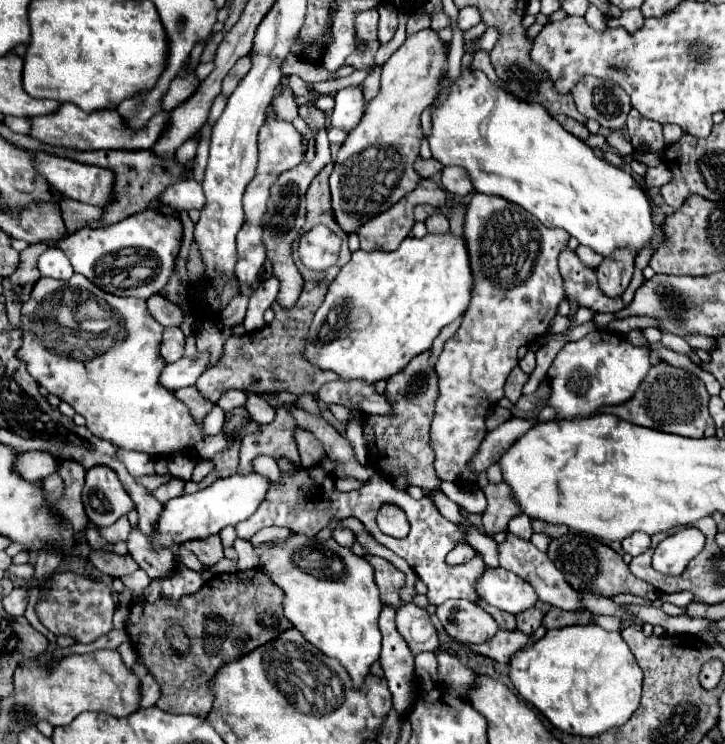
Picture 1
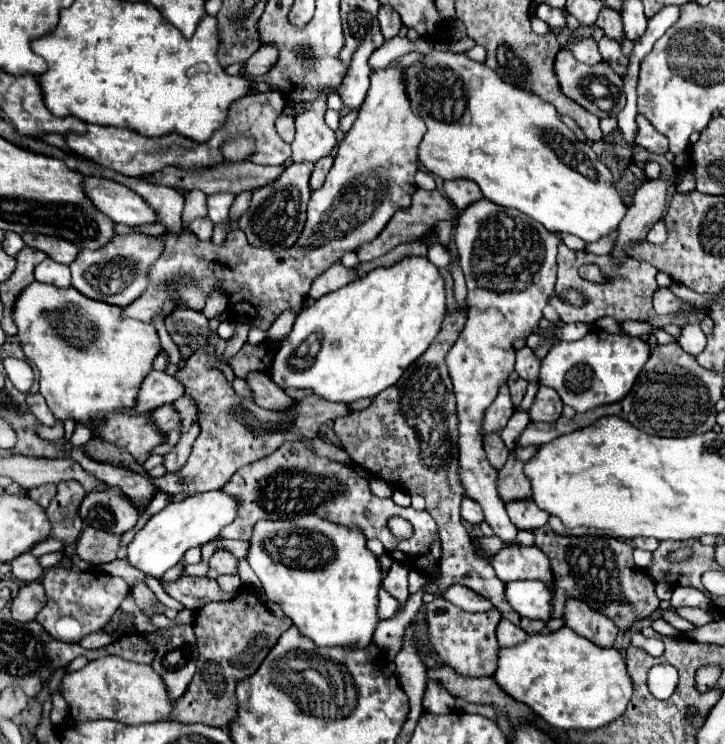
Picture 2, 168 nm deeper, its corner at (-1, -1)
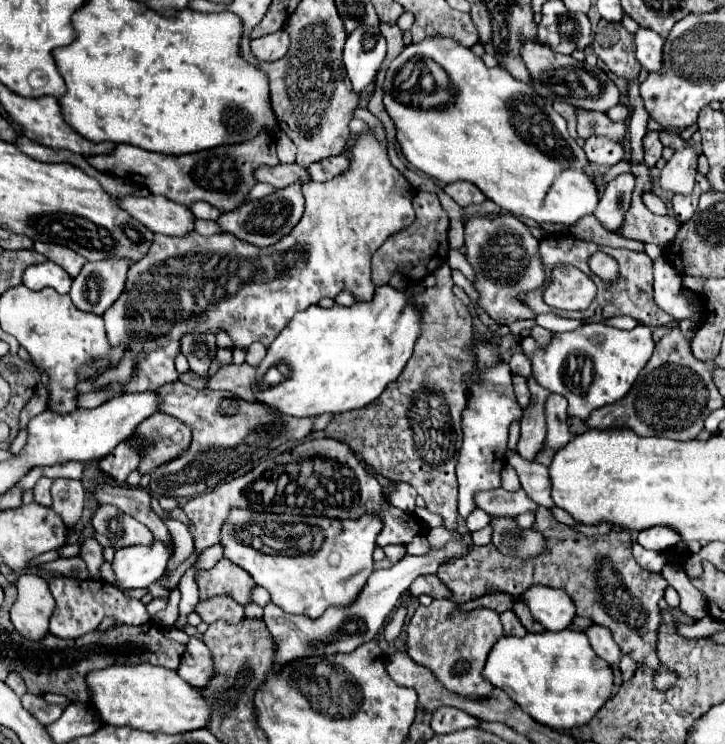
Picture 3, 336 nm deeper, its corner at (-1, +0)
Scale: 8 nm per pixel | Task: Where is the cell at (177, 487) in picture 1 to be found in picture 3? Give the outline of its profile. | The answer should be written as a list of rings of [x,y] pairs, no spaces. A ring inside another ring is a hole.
[[[155,412],[143,420],[137,430],[133,432],[133,444],[143,456],[143,462],[139,466],[143,474],[149,474],[161,464],[167,464],[167,460],[175,460],[191,444],[189,426],[181,424],[181,420],[173,420],[173,416],[165,416],[163,412]]]

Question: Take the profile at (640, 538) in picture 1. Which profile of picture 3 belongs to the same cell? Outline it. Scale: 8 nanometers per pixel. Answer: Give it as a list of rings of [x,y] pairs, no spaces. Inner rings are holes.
[[[653,526],[653,528],[641,530],[639,538],[637,538],[637,542],[643,548],[657,550],[657,552],[665,552],[665,550],[673,548],[679,540],[681,540],[681,536],[675,530],[667,528],[667,526]]]

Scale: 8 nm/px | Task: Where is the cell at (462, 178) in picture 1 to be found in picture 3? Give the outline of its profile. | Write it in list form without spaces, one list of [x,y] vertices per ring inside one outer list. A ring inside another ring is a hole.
[[[453,182],[453,184],[445,186],[445,192],[463,208],[469,204],[485,202],[483,192],[475,184],[469,184],[469,182]]]

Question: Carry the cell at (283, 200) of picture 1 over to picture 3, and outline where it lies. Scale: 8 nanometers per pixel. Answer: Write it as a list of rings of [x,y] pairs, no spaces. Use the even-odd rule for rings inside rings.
[[[291,184],[287,188],[279,188],[273,194],[255,200],[255,202],[245,202],[241,208],[235,208],[233,212],[223,212],[217,220],[219,228],[223,232],[231,232],[239,236],[245,242],[251,242],[255,246],[271,246],[279,242],[283,236],[287,236],[297,222],[303,216],[303,196],[301,196],[301,186]]]

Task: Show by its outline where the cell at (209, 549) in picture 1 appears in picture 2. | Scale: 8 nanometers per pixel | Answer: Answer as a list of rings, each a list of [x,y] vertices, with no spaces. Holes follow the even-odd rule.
[[[215,551],[209,561],[209,579],[217,579],[219,575],[237,575],[237,557],[229,551]]]

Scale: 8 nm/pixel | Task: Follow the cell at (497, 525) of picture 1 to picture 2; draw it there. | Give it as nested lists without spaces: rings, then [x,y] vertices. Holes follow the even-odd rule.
[[[511,455],[503,469],[499,471],[499,491],[505,503],[531,495],[531,481],[523,473],[523,465],[525,465],[523,461]]]

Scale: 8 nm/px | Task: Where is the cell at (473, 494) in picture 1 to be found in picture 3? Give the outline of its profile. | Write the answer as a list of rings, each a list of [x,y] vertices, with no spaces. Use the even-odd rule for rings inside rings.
[[[475,508],[475,510],[467,516],[467,520],[465,520],[465,524],[467,524],[467,528],[469,528],[471,532],[485,528],[489,522],[491,522],[491,516],[485,516],[485,512],[481,512],[479,508]]]

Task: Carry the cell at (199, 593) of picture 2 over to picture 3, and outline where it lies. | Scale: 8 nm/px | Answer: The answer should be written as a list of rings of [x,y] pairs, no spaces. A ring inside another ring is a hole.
[[[213,596],[209,600],[199,600],[199,604],[195,606],[195,612],[207,624],[213,624],[217,620],[235,624],[243,618],[243,606],[229,596]]]

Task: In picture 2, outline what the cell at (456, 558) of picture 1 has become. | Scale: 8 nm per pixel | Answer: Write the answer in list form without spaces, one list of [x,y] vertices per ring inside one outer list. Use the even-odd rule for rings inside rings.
[[[441,269],[441,277],[445,281],[447,293],[447,315],[443,319],[441,331],[437,333],[435,341],[429,349],[405,369],[403,377],[389,389],[377,395],[377,405],[369,405],[363,411],[349,413],[345,417],[337,417],[333,431],[341,441],[343,449],[351,455],[351,459],[367,469],[369,473],[377,475],[393,483],[395,487],[405,489],[411,495],[421,495],[427,501],[427,511],[433,515],[439,527],[441,537],[441,577],[427,585],[425,591],[439,591],[447,589],[453,583],[461,583],[475,593],[489,599],[505,619],[519,625],[529,635],[539,633],[545,625],[531,619],[517,615],[505,600],[505,593],[501,587],[505,583],[495,575],[491,563],[483,561],[473,553],[473,545],[469,545],[469,533],[461,521],[461,499],[465,497],[463,483],[459,481],[459,429],[457,429],[457,413],[455,413],[455,395],[453,385],[449,379],[449,371],[445,365],[445,355],[457,341],[463,323],[467,319],[467,303],[459,305],[453,297],[453,277],[449,269]],[[401,389],[401,391],[399,391]],[[435,429],[435,439],[433,439]],[[433,441],[433,445],[431,445]],[[429,459],[429,461],[425,461]]]

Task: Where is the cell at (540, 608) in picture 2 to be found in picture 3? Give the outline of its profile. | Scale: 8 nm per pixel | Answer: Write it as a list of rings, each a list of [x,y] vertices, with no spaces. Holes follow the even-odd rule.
[[[533,586],[527,588],[525,594],[521,594],[521,600],[529,608],[531,616],[545,626],[545,630],[559,632],[567,628],[575,616],[573,600],[557,590],[557,588],[541,588]]]

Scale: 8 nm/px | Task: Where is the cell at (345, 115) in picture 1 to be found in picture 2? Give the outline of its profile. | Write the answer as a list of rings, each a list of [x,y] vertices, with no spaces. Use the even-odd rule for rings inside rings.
[[[363,41],[351,55],[347,75],[339,87],[339,97],[343,99],[343,105],[347,109],[361,107],[361,103],[369,91],[369,75],[373,71],[369,67],[369,57],[375,49],[377,49],[377,45],[373,41]]]

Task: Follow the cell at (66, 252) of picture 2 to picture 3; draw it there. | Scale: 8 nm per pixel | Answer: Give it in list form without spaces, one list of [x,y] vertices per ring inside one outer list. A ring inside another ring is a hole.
[[[35,242],[33,250],[37,250],[39,254],[43,254],[47,260],[59,264],[61,268],[65,268],[65,272],[75,278],[81,270],[81,266],[85,264],[85,258],[79,256],[77,252],[65,248],[65,246],[57,246],[57,244],[43,244],[43,242]]]

